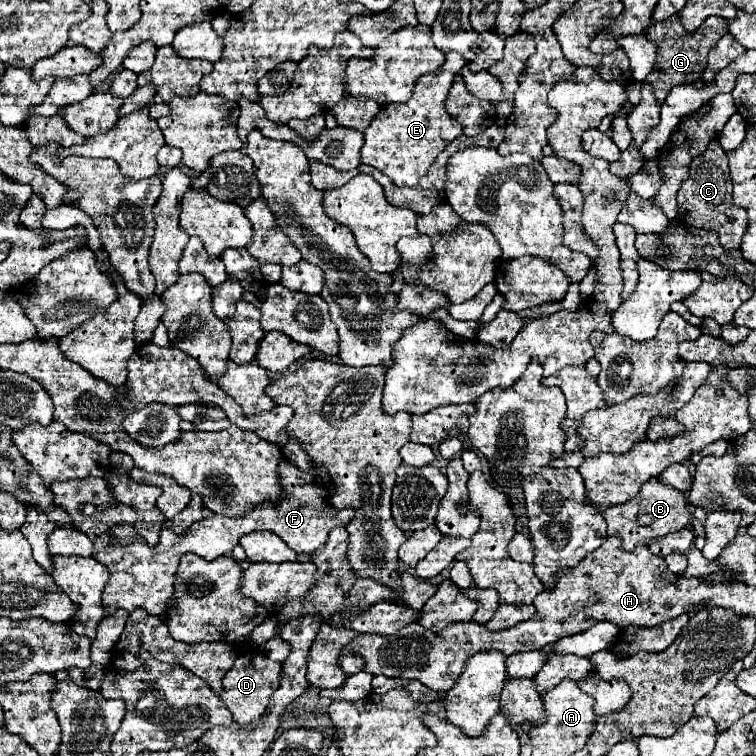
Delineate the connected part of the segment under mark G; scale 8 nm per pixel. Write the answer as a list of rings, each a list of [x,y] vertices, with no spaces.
[[[710,16],[700,26],[698,38],[696,36],[686,36],[686,38],[672,40],[672,38],[666,38],[666,20],[650,24],[650,28],[646,30],[646,38],[650,38],[652,42],[658,42],[658,54],[656,54],[654,70],[646,76],[646,82],[650,82],[650,86],[654,86],[654,96],[658,98],[658,104],[662,104],[666,100],[666,96],[670,94],[670,90],[674,86],[678,86],[678,84],[694,84],[696,80],[702,78],[702,72],[706,68],[706,56],[714,48],[714,44],[728,32],[726,26],[728,26],[728,22],[724,18]]]

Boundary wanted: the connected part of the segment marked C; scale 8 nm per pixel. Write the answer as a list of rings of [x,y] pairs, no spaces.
[[[712,140],[708,150],[694,158],[694,162],[690,164],[690,178],[678,190],[678,220],[688,226],[716,230],[720,234],[720,244],[726,250],[740,248],[742,236],[748,226],[748,214],[732,202],[732,180],[728,174],[728,160],[718,140]]]

